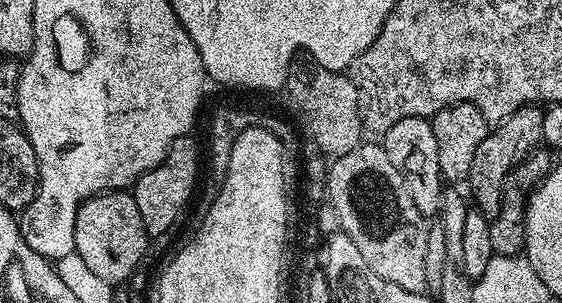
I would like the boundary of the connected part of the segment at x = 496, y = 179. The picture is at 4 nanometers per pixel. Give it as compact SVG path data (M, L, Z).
M525 104L519 110L515 110L515 114L502 120L500 124L490 127L487 138L479 142L479 150L475 150L475 158L471 162L471 174L467 181L467 187L473 191L472 203L476 211L490 218L499 214L499 206L503 198L503 182L507 174L516 164L526 160L529 153L542 143L544 113L544 107Z

